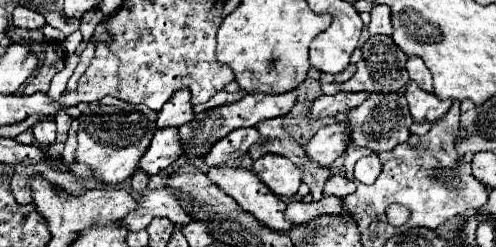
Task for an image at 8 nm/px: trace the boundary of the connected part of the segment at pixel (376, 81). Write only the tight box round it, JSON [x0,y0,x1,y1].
[340,35,408,93]

